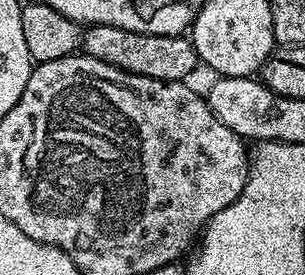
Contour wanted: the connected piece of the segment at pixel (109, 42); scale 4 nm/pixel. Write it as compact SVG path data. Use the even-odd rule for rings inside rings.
M92 25L82 35L83 54L94 57L98 61L106 61L106 65L114 65L126 73L134 73L142 77L154 77L158 81L179 83L187 80L188 74L198 67L196 50L191 38L184 35L155 35L154 33L130 33L130 29L118 29L114 25Z

